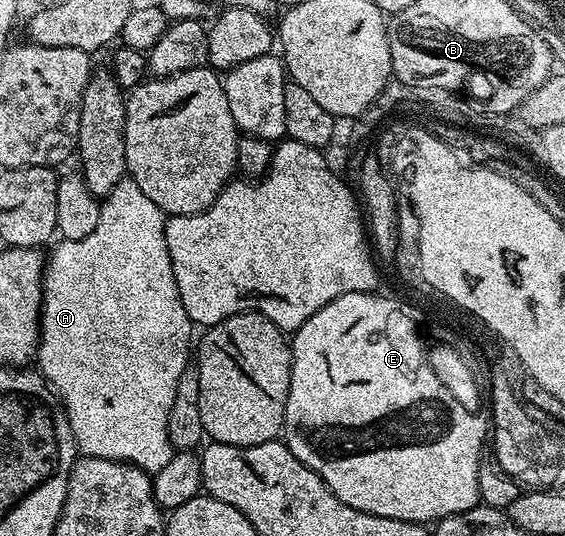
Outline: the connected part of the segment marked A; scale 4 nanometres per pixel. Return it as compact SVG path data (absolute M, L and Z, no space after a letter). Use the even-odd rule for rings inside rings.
M126 178L101 200L99 222L87 238L52 245L45 265L41 342L35 357L36 367L65 406L78 453L133 464L150 474L163 470L175 451L169 440L171 406L179 378L191 364L189 339L195 331L179 298L167 250L166 219L167 213Z

